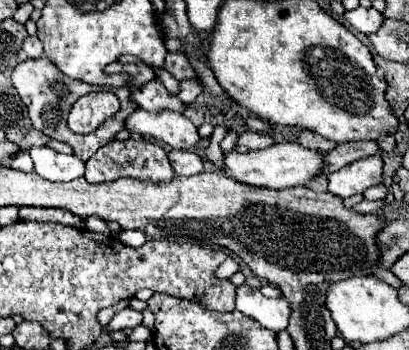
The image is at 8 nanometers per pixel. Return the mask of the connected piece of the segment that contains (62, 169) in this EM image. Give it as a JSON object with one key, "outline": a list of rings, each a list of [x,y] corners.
{"outline":[[[49,146],[31,148],[29,154],[33,158],[35,172],[41,178],[55,180],[55,182],[69,182],[69,180],[81,178],[85,174],[85,162],[81,158],[59,154],[55,150],[51,150]]]}

